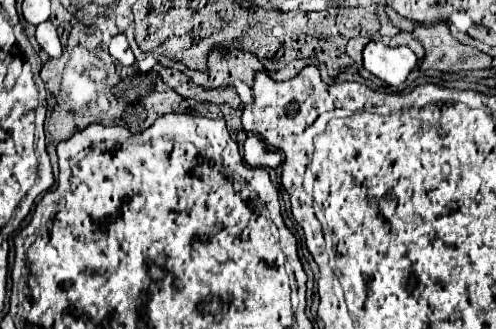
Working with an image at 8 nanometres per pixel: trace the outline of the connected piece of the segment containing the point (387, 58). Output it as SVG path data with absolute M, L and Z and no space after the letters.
M373 40L363 50L363 66L389 86L401 86L415 64L417 56L407 46L391 48L379 40Z

